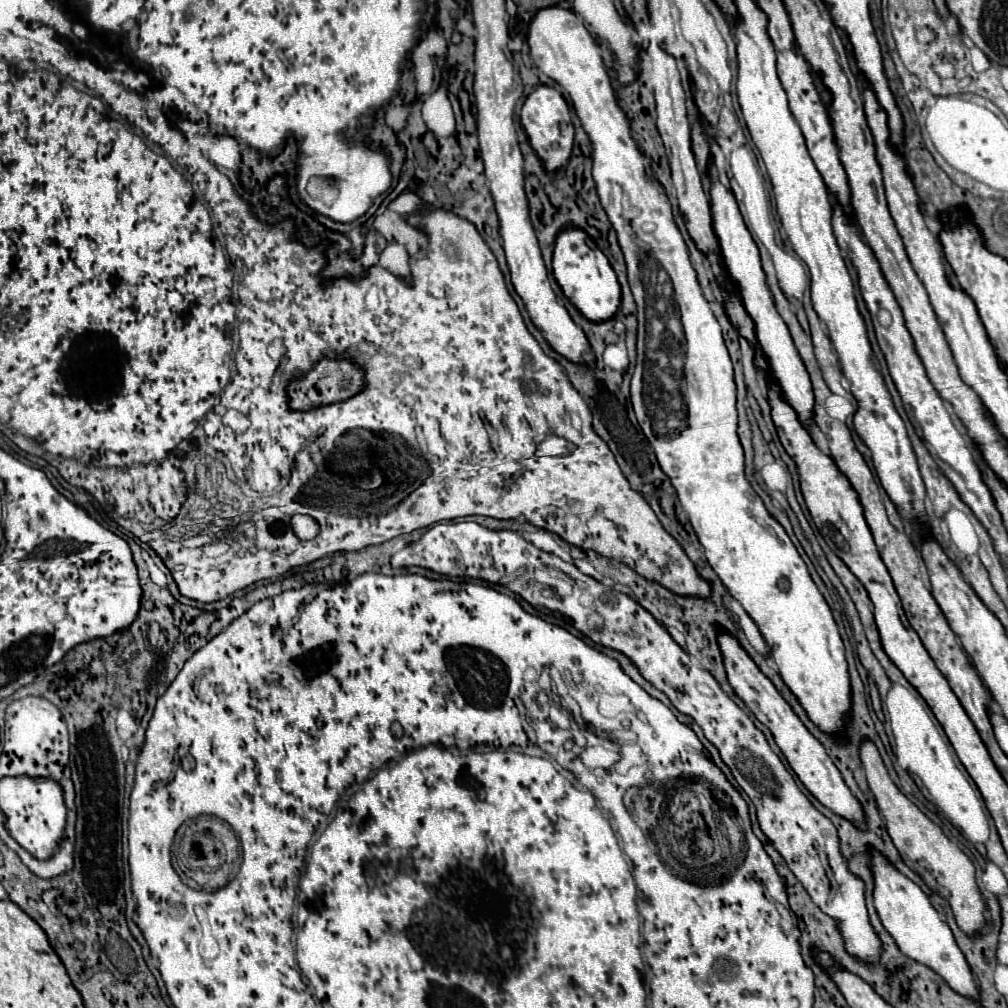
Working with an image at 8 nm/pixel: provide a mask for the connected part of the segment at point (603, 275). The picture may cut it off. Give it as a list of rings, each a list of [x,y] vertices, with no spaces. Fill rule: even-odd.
[[[570,228],[570,230],[560,232],[560,238],[556,238],[554,278],[556,278],[556,282],[562,288],[564,296],[590,322],[606,322],[620,308],[622,292],[620,292],[620,284],[618,284],[616,272],[612,270],[608,258],[602,254],[602,250],[582,230],[572,230]],[[564,236],[570,236],[570,238],[564,238]]]

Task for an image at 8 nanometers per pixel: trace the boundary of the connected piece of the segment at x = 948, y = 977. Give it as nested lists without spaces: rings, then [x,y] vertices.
[[[872,852],[872,866],[874,866],[874,906],[878,910],[884,928],[896,940],[898,948],[908,958],[934,968],[958,994],[978,996],[978,986],[974,984],[974,976],[970,972],[970,966],[966,964],[966,958],[960,952],[958,944],[954,944],[952,930],[948,928],[946,922],[940,920],[928,896],[912,880],[900,874],[884,856],[878,856],[878,852]]]

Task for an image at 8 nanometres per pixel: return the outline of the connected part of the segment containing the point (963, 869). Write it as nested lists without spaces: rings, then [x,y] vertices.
[[[864,740],[860,744],[860,760],[862,760],[862,770],[866,772],[868,778],[868,786],[876,798],[878,810],[880,814],[886,818],[886,826],[888,826],[888,834],[894,840],[894,846],[898,848],[902,860],[906,862],[906,866],[914,872],[918,872],[918,876],[928,884],[928,888],[932,888],[936,894],[940,894],[942,898],[946,898],[950,902],[950,908],[956,916],[956,924],[970,934],[976,934],[978,928],[984,926],[986,918],[984,918],[984,902],[982,902],[982,894],[978,890],[976,884],[976,872],[974,872],[974,864],[970,862],[970,858],[956,846],[952,844],[940,826],[936,826],[930,818],[926,818],[916,804],[912,804],[892,782],[874,742]]]

